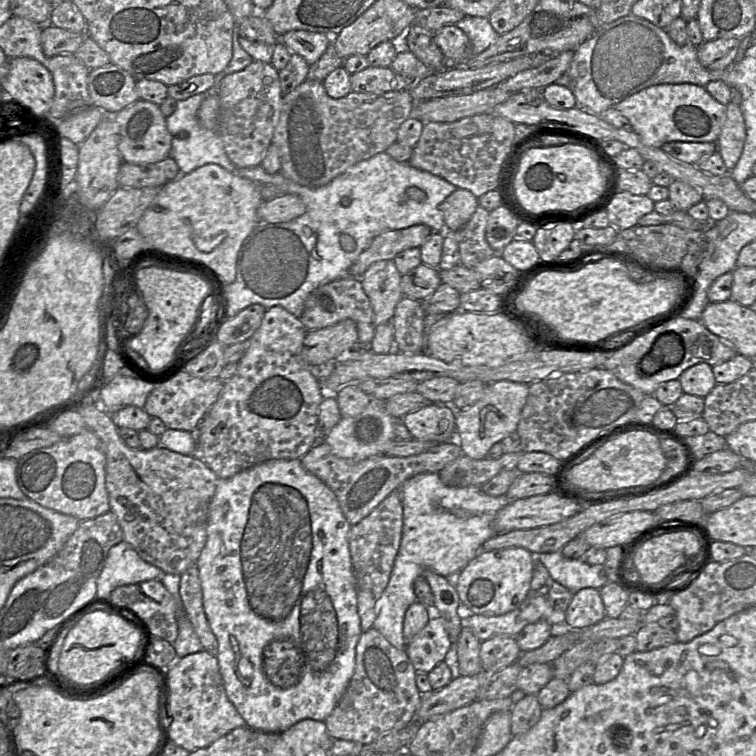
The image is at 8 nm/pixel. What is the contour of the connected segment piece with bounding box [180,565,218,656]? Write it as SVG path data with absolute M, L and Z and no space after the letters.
M196 565L190 566L181 575L180 596L183 602L183 611L191 621L204 650L217 656L218 641L204 611L202 587Z

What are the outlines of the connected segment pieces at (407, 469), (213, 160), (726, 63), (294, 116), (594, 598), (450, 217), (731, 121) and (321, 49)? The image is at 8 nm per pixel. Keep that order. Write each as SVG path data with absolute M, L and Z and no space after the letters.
M453 439L439 443L418 455L376 455L356 462L336 456L325 441L319 441L300 460L308 472L318 477L333 491L345 518L353 526L367 517L390 493L399 491L412 477L422 473L438 473L461 455L462 448L458 441Z
M201 93L186 100L177 101L175 111L166 118L166 126L172 136L170 157L179 166L181 174L189 174L206 164L217 164L228 172L235 173L236 165L228 158L218 132L204 128L198 121L197 111L208 94Z
M737 38L704 41L697 47L698 60L707 69L725 69L734 63L740 43Z
M306 80L282 99L280 117L272 138L272 144L280 151L280 173L302 186L325 186L353 165L386 152L397 143L398 130L412 116L413 108L414 100L409 90L385 93L351 91L343 98L333 99L327 94L323 82Z
M585 588L574 594L566 611L565 629L584 629L606 618L599 589Z
M457 188L439 205L445 217L445 231L459 231L475 213L478 198L469 190Z
M730 102L726 106L726 119L717 139L718 152L730 171L742 154L745 138L745 122L740 105Z
M304 30L289 31L280 37L292 53L303 57L309 65L316 63L331 44L331 38L323 33Z

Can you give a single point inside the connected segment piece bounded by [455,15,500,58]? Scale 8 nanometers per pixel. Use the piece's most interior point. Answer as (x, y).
(481, 34)

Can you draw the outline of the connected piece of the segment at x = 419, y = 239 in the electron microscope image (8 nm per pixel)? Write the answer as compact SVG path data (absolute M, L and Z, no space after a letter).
M423 224L384 232L359 255L349 269L349 275L361 278L372 264L382 260L394 260L407 249L420 248L433 233L430 227Z

